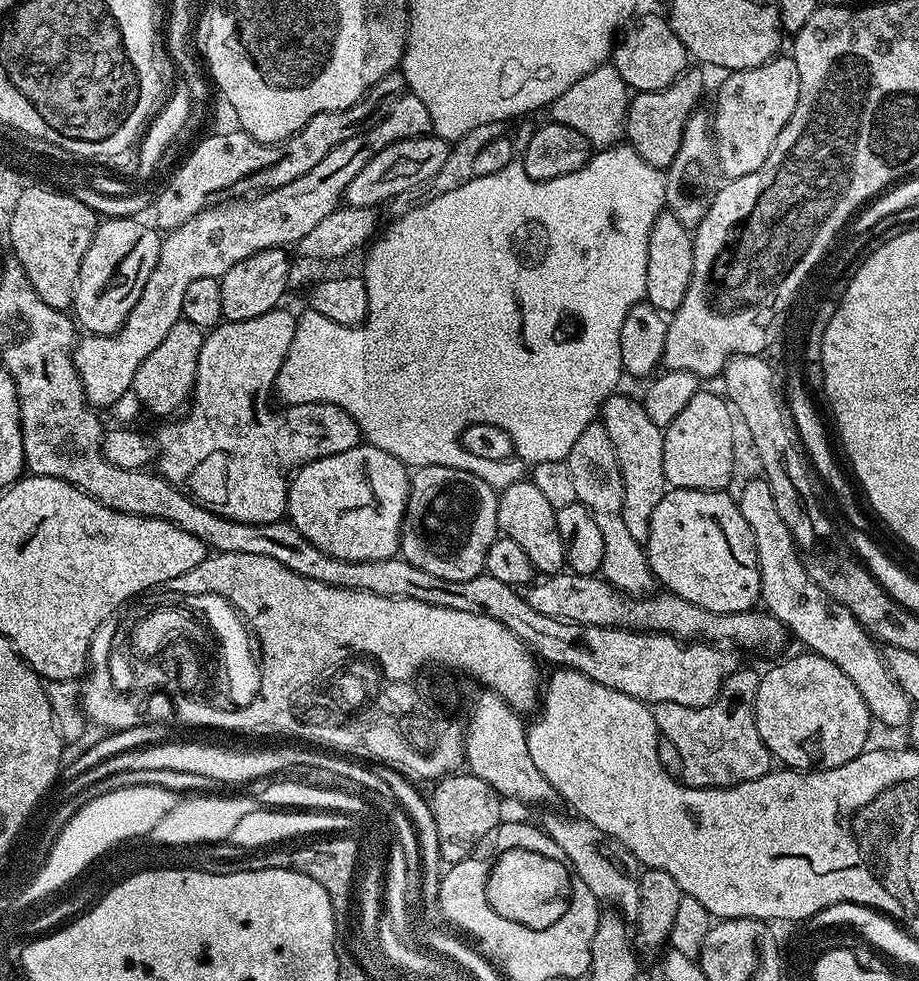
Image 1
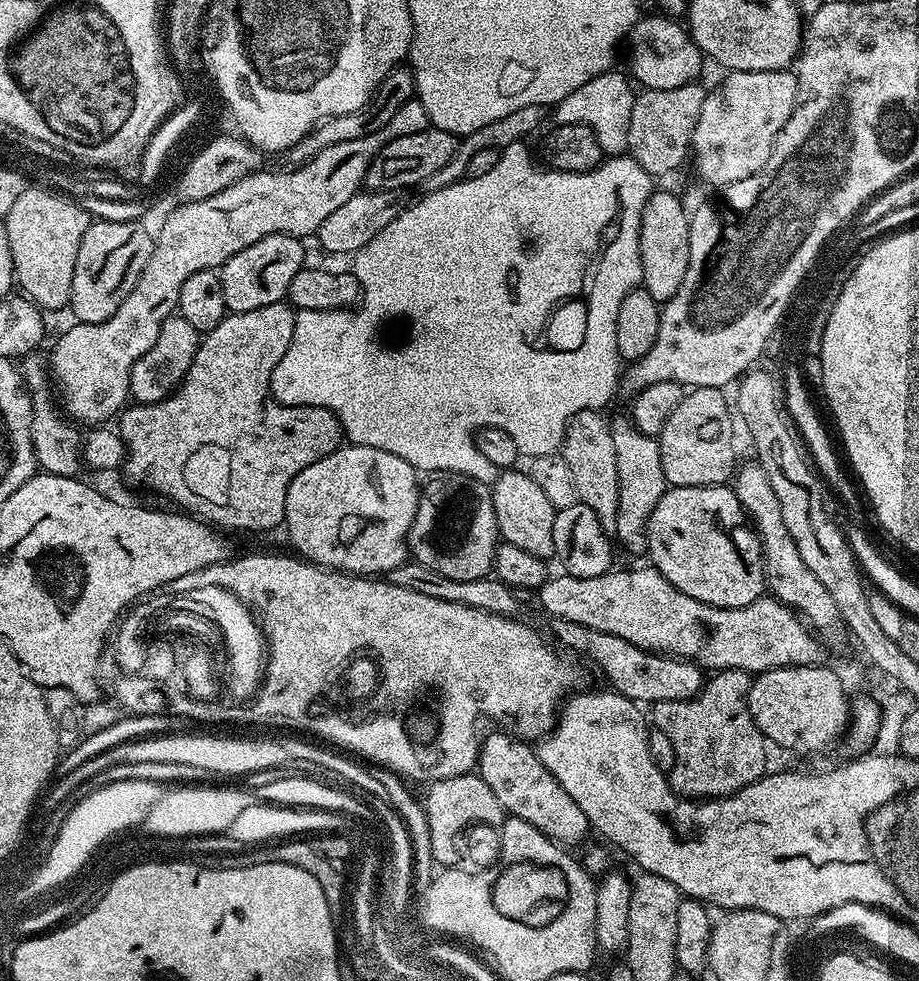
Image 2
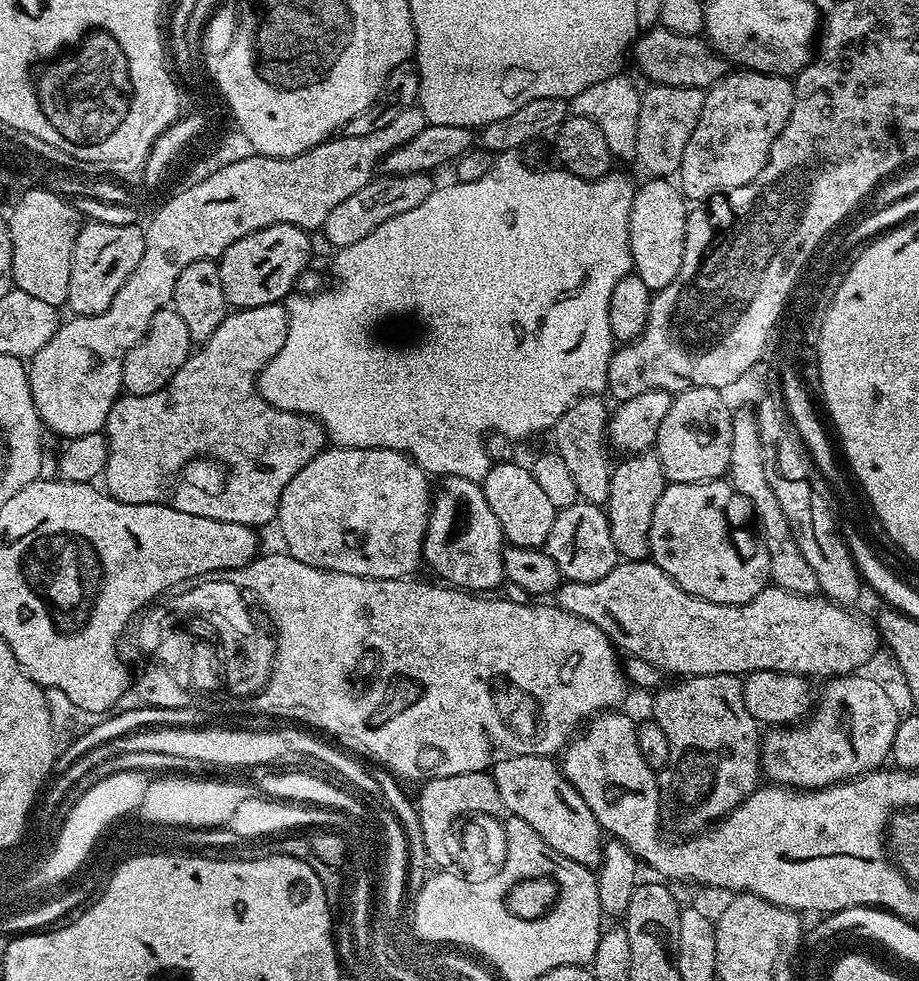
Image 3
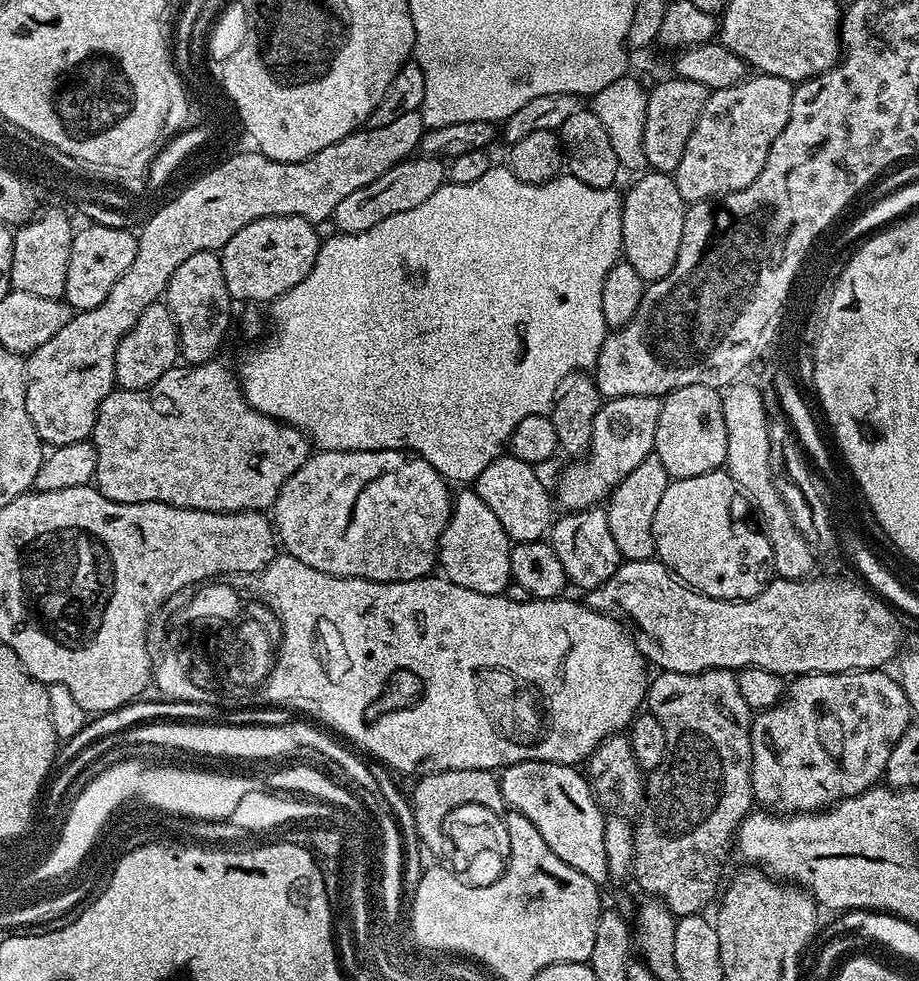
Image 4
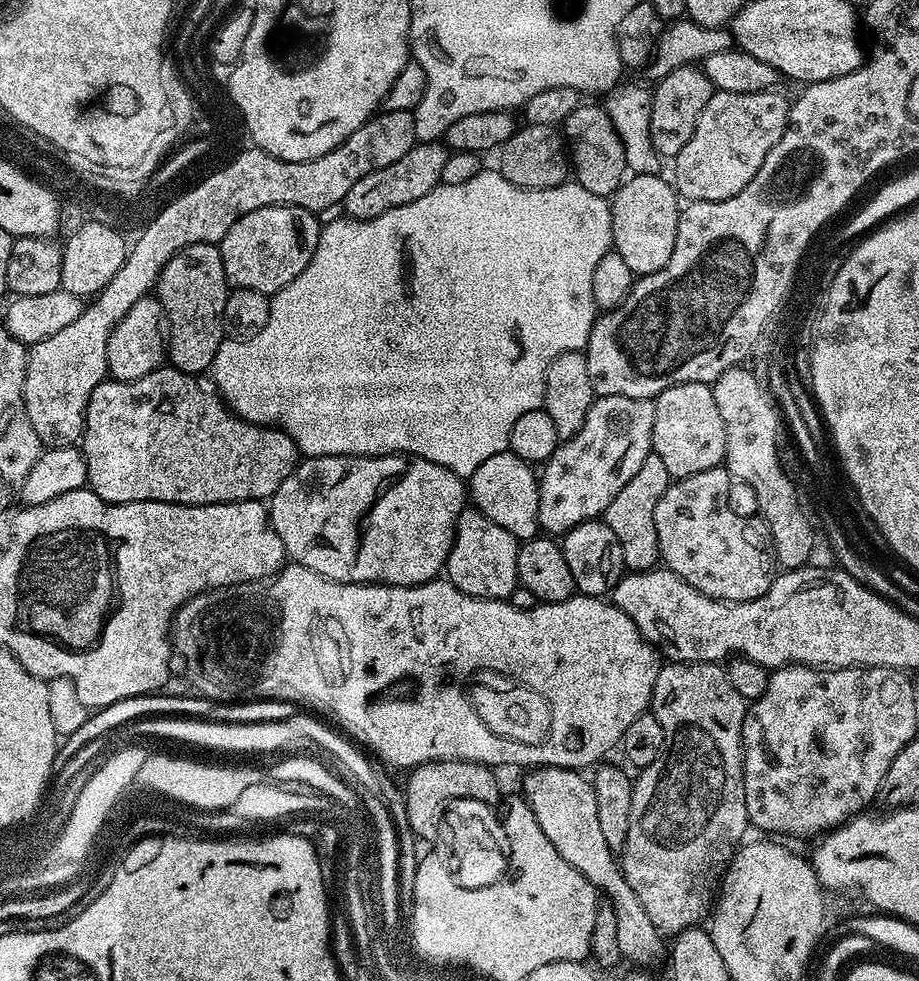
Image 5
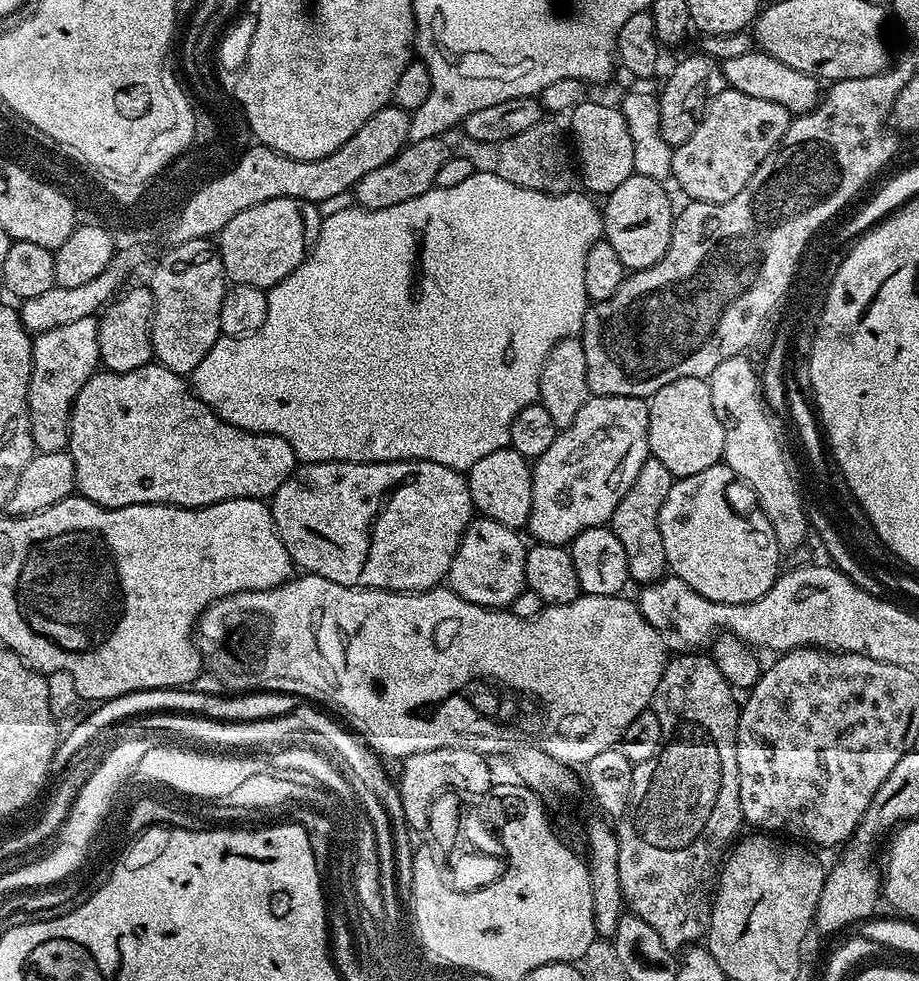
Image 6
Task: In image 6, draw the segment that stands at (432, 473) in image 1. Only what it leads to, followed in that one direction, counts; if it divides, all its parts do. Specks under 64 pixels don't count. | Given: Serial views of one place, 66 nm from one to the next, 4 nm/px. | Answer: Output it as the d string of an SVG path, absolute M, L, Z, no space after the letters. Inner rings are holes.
M473 519L464 531L462 542L454 554L454 562L450 566L446 580L453 592L457 592L466 602L474 602L483 608L507 609L522 594L526 587L526 544L520 541L521 533L514 528L507 528L493 520Z

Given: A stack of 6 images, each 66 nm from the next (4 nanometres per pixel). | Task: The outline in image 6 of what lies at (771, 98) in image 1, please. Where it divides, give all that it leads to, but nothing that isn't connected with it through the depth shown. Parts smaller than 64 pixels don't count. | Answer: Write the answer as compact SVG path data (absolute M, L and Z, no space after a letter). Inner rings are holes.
M725 86L704 107L694 134L673 151L672 179L686 190L689 201L724 204L754 178L754 170L780 145L793 119L793 113L778 102L750 98L750 94Z

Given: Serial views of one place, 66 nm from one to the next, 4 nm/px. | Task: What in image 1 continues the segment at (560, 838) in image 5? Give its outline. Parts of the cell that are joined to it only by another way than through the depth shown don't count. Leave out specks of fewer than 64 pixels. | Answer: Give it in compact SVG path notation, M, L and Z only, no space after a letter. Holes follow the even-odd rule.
M480 690L476 701L472 704L472 717L466 720L466 731L462 736L462 756L468 760L467 771L471 775L482 778L501 797L521 800L524 804L536 804L539 800L557 799L554 786L546 782L542 770L534 766L534 758L530 758L526 724L521 713L508 705L497 692Z

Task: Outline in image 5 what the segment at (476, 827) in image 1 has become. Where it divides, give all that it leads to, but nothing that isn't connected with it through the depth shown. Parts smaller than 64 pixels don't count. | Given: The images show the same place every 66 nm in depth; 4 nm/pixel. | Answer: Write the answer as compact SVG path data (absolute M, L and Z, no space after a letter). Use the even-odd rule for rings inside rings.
M435 760L411 769L407 773L408 785L404 784L402 791L410 830L414 830L417 841L435 841L441 835L440 815L451 800L453 803L459 802L462 798L470 798L486 806L496 806L500 800L500 784L492 771L489 765L465 760Z

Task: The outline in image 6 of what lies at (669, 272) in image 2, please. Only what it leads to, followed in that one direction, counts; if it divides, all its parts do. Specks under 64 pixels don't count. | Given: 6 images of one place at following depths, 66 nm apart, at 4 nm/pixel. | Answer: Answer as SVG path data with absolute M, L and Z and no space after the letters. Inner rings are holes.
M633 174L608 194L603 202L603 239L607 240L610 246L614 246L618 258L622 258L624 269L635 270L654 266L654 262L658 262L670 246L674 219L663 183Z

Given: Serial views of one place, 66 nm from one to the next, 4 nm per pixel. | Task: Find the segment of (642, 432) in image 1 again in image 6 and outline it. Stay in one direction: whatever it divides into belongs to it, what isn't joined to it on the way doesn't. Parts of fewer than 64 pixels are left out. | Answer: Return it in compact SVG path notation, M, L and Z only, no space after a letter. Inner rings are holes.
M649 459L642 462L642 470L638 470L638 478L634 478L634 486L626 490L622 502L614 510L610 527L622 542L622 550L626 550L626 566L629 581L637 585L652 584L655 580L664 579L669 571L666 562L666 546L662 546L662 530L660 529L660 511L662 502L666 502L666 494L670 494L674 478L662 462Z

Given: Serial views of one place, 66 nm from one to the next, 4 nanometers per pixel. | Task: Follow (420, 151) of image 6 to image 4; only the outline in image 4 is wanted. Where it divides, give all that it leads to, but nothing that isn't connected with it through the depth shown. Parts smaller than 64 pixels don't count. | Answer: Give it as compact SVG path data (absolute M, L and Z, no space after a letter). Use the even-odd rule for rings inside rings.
M413 155L411 158L398 162L386 174L378 174L374 182L366 182L366 186L354 190L347 198L342 198L330 217L336 223L335 231L346 234L362 234L362 230L370 230L370 226L378 226L390 214L402 214L402 210L414 210L438 190L442 183L442 160L438 156Z

